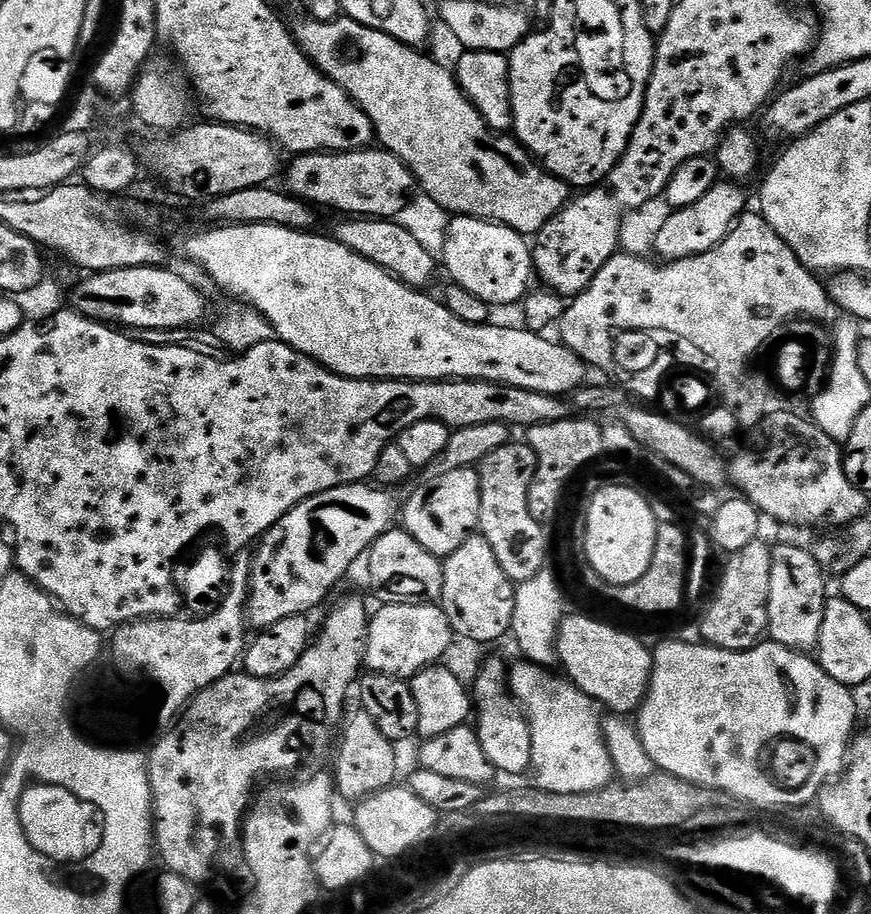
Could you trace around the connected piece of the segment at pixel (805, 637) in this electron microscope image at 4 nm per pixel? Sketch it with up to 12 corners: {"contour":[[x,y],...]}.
{"contour":[[796,544],[772,548],[767,639],[819,649],[824,576]]}

